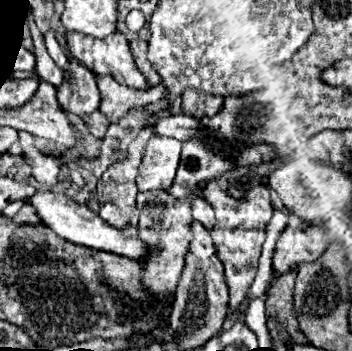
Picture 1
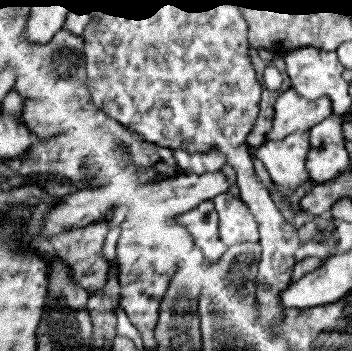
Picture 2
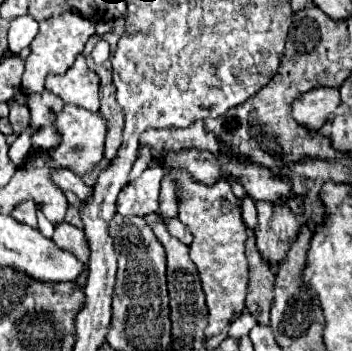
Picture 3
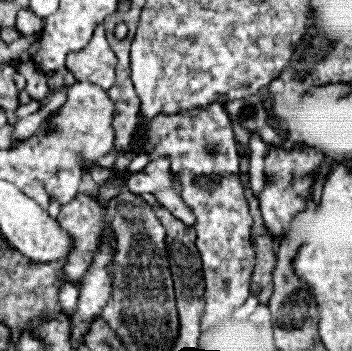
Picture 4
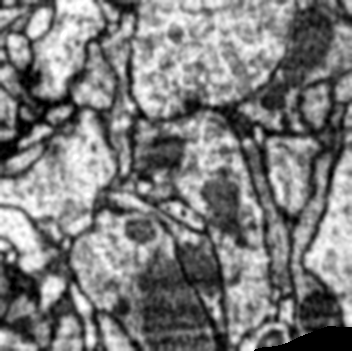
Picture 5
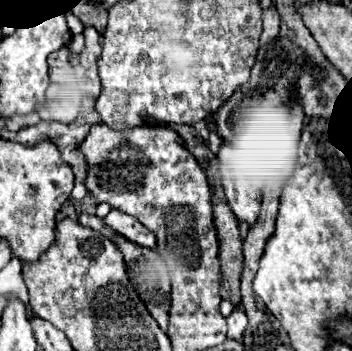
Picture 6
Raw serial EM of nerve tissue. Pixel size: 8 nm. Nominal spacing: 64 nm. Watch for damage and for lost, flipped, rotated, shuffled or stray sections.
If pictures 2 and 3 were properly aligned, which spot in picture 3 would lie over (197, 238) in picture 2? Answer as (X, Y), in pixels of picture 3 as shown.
(176, 209)

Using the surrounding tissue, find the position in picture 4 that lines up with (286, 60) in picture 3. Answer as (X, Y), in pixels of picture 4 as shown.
(305, 52)

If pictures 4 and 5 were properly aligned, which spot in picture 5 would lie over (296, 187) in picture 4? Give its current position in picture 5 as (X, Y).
(307, 185)

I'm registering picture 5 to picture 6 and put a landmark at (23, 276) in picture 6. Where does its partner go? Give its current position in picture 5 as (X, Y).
(70, 265)

